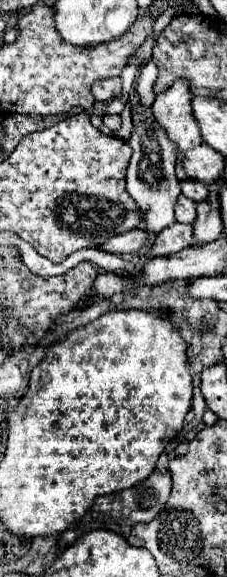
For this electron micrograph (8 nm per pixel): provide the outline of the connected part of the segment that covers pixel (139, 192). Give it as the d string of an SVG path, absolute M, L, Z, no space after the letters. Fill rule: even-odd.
M135 107L133 109L133 131L131 131L131 137L127 139L127 143L133 149L129 169L127 169L127 191L139 203L141 211L145 211L145 215L143 215L145 229L149 233L161 233L163 227L175 223L173 207L175 207L177 197L181 195L179 179L175 175L177 145L167 137L167 133L161 125L157 125L157 123L147 125L147 123L153 123L151 109L147 109L139 115L137 107ZM139 125L147 125L147 127L139 129Z

